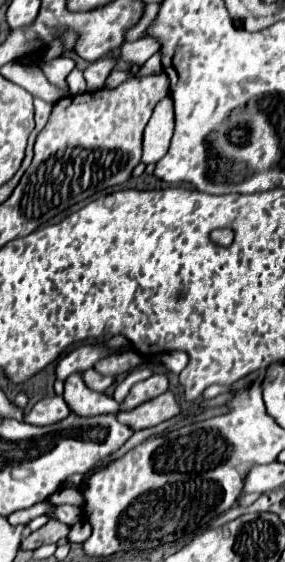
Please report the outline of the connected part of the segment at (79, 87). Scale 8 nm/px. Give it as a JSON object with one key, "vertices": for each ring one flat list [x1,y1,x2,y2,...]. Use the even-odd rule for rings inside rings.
{"vertices":[[75,68,71,74,69,74,67,84,69,84,69,90,71,90,71,94,73,94,73,96,75,96,75,94,83,94,83,92,87,90,85,78,83,78,83,74,81,74,77,68]]}

